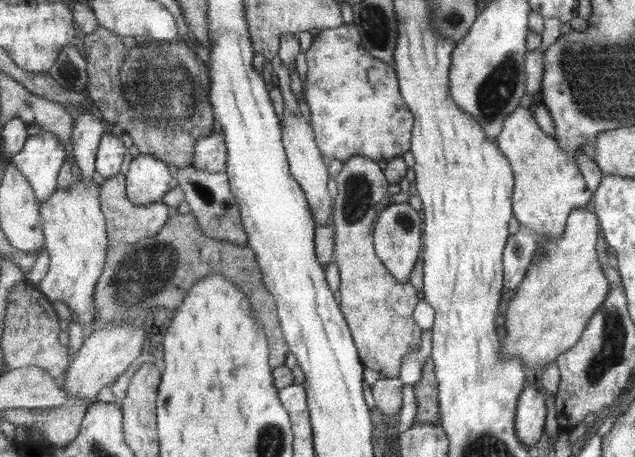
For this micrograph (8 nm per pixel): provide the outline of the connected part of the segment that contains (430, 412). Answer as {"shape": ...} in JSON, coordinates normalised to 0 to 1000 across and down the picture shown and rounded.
{"shape":[[[676,781],[663,799],[661,829],[649,845],[657,886],[650,930],[657,926],[690,928],[690,847],[685,829],[685,803]]]}

